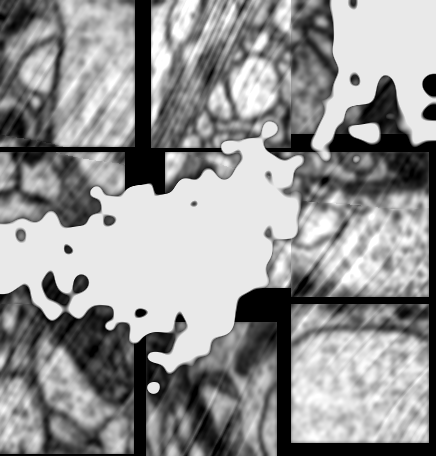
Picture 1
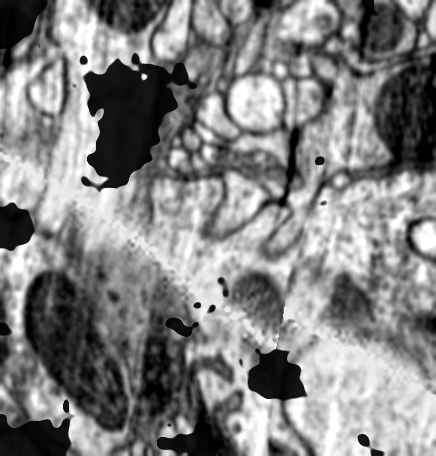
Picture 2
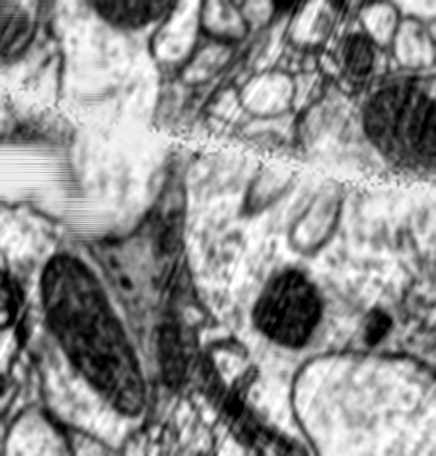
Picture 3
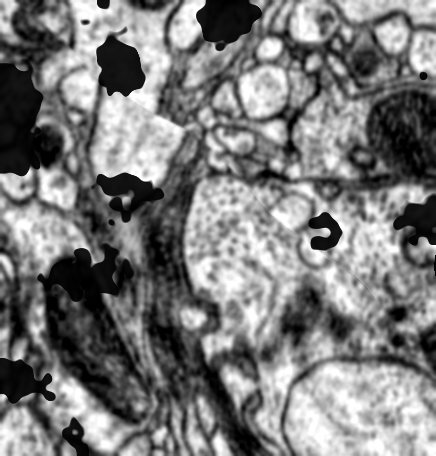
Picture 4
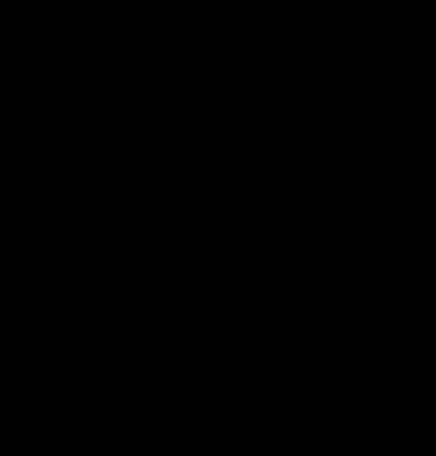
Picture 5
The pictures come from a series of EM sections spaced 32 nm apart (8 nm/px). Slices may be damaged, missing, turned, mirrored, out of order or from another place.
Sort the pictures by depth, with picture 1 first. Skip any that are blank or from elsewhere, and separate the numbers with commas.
1, 4, 3, 2

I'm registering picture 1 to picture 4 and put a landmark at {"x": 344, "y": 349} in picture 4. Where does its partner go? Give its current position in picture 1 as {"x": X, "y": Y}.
{"x": 342, "y": 320}

